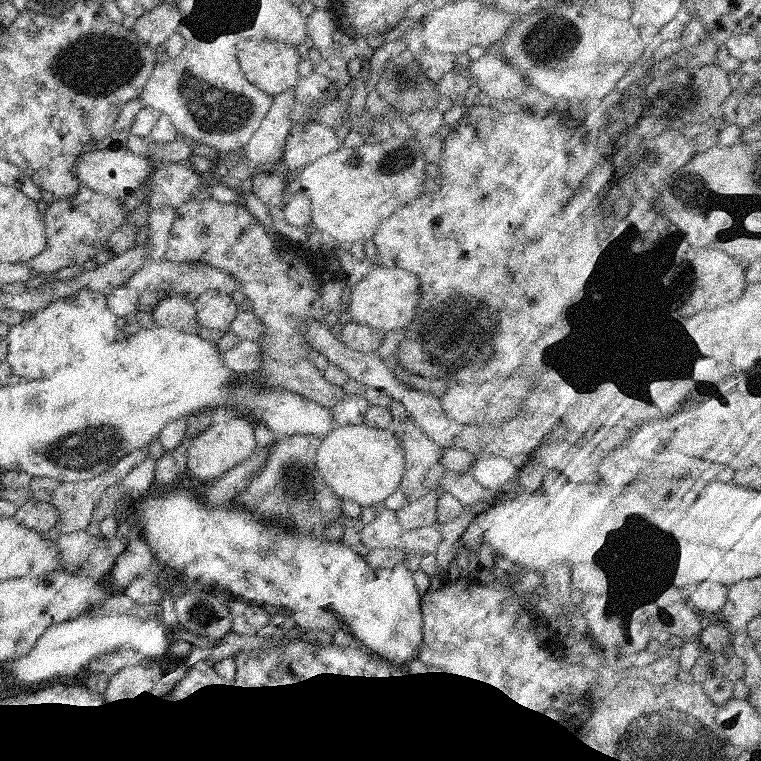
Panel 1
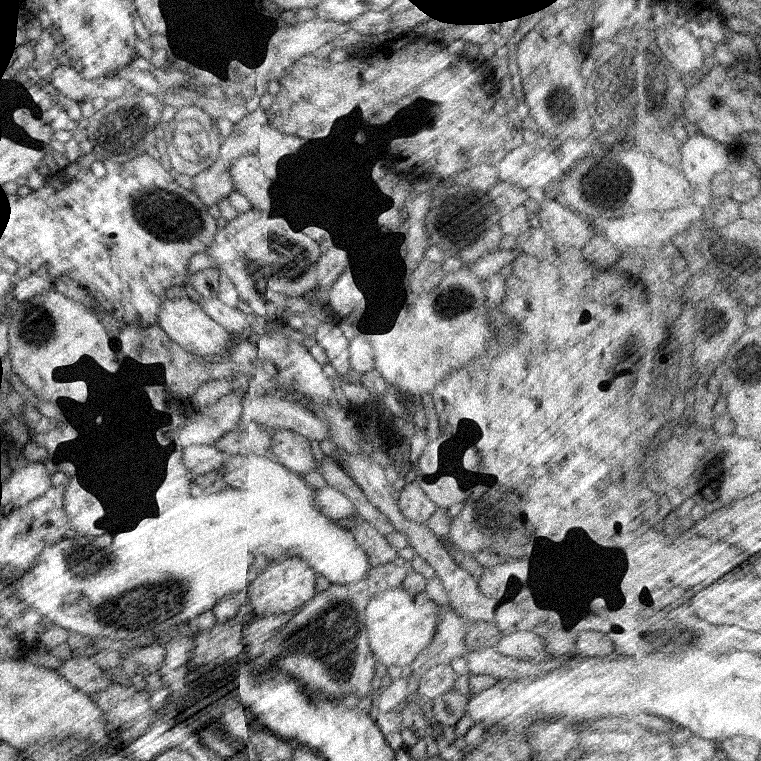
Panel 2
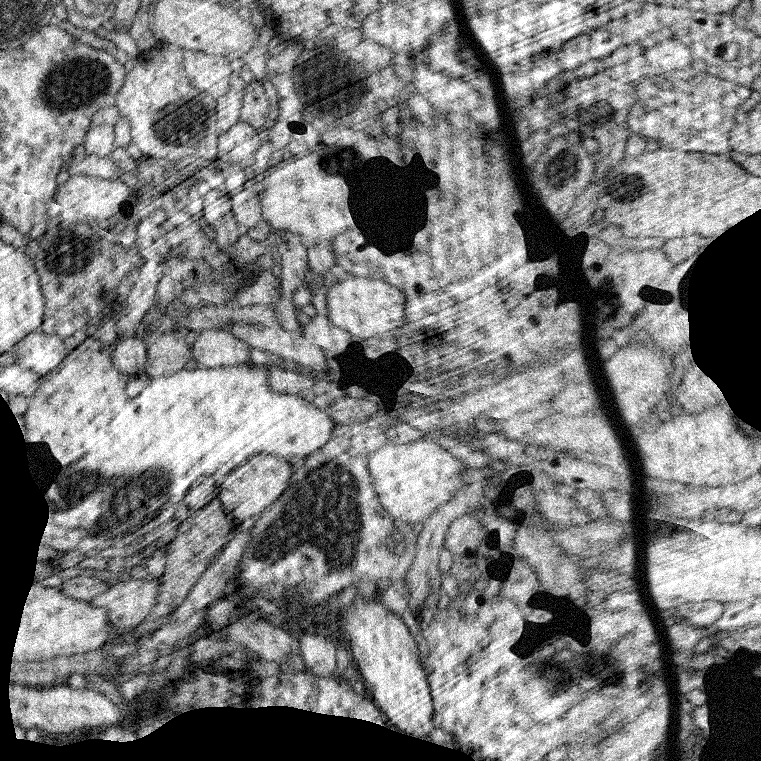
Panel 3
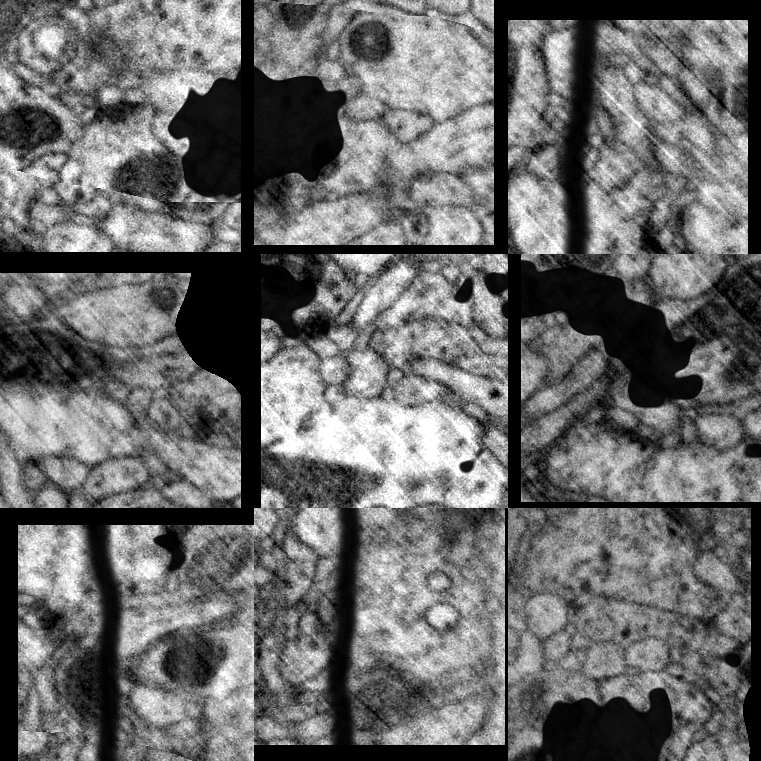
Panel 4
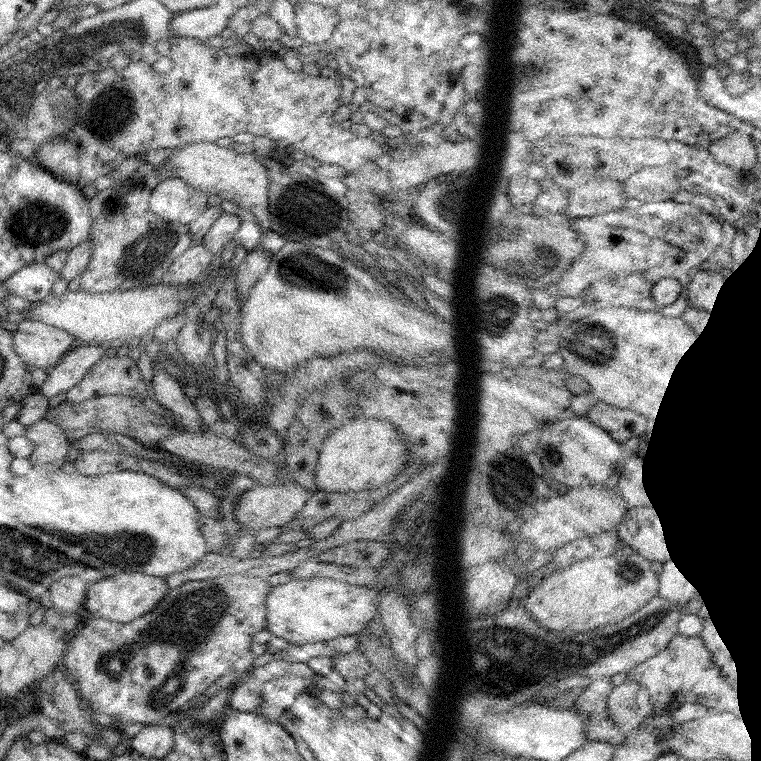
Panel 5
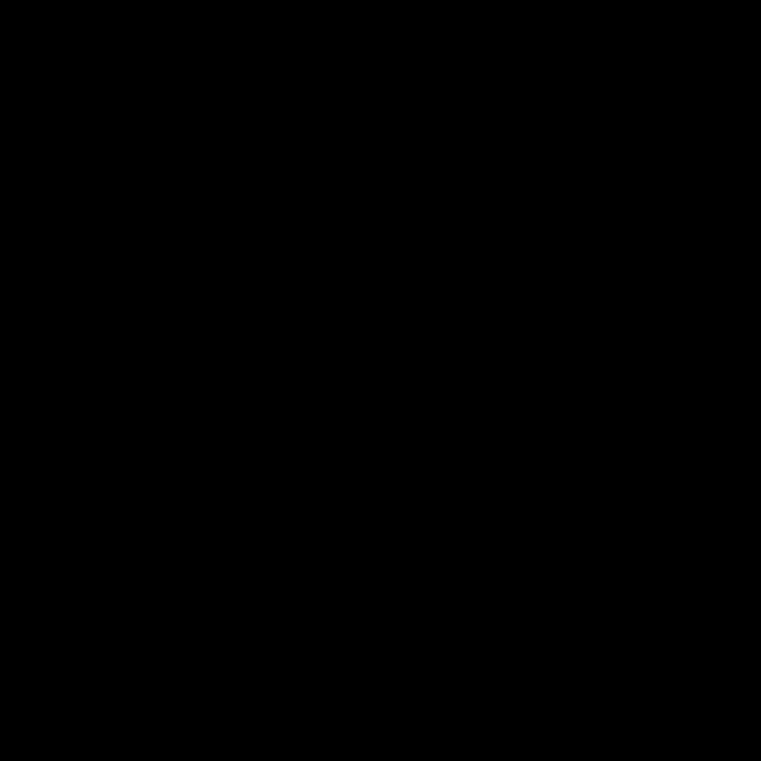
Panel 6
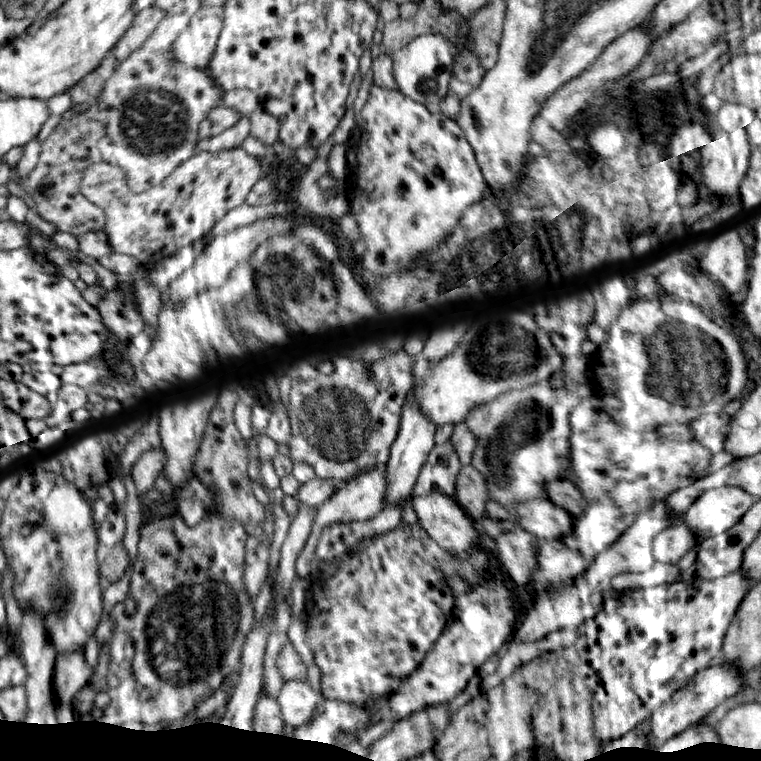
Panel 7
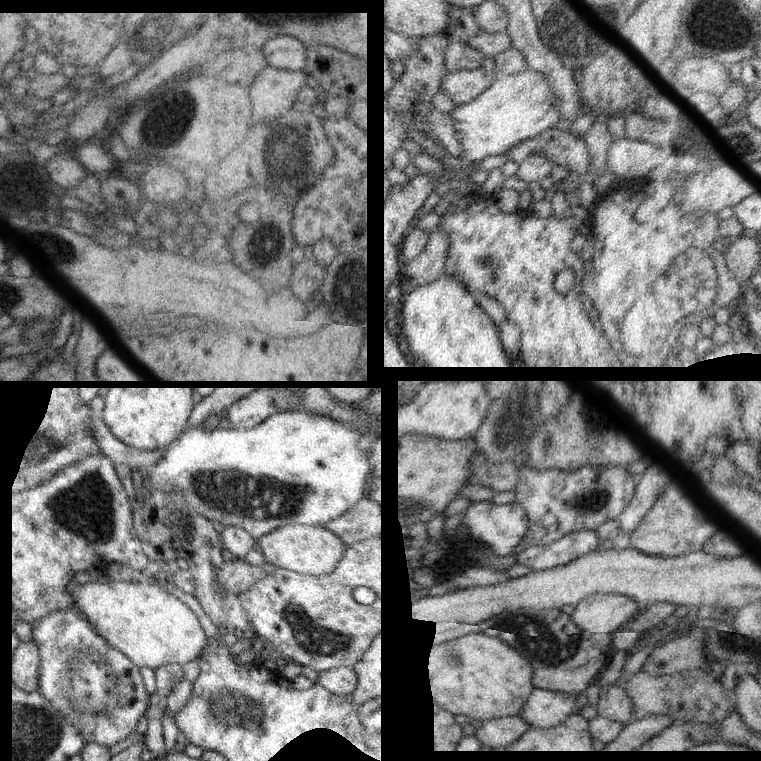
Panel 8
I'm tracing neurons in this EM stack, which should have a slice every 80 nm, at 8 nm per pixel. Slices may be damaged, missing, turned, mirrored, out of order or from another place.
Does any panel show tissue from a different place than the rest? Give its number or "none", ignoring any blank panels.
7

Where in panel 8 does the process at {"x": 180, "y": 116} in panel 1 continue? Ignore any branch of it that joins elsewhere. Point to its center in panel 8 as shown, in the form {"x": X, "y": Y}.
{"x": 679, "y": 522}

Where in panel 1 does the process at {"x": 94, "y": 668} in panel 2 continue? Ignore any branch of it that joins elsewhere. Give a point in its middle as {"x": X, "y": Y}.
{"x": 41, "y": 516}

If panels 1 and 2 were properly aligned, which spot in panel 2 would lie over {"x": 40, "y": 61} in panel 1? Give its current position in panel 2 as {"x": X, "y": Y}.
{"x": 106, "y": 196}

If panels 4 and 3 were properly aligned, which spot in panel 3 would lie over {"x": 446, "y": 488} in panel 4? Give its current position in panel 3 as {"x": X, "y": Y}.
{"x": 265, "y": 438}

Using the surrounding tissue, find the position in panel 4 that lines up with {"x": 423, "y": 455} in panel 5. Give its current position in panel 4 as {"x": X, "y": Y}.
{"x": 373, "y": 645}

